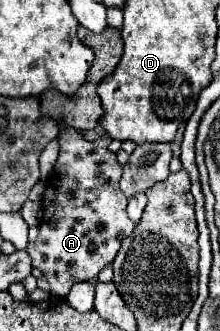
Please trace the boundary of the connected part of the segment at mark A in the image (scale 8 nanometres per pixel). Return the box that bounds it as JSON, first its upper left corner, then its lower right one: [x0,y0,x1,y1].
[28,128,136,296]

